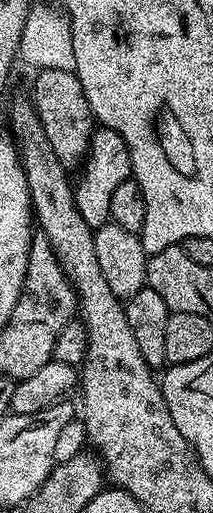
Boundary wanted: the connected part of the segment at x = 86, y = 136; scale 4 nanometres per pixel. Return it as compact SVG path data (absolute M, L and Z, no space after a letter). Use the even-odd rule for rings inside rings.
M46 69L36 71L34 77L36 80L32 83L30 98L36 105L42 129L46 129L46 137L50 137L50 145L54 145L54 153L58 153L65 165L79 164L92 142L94 116L76 72Z

